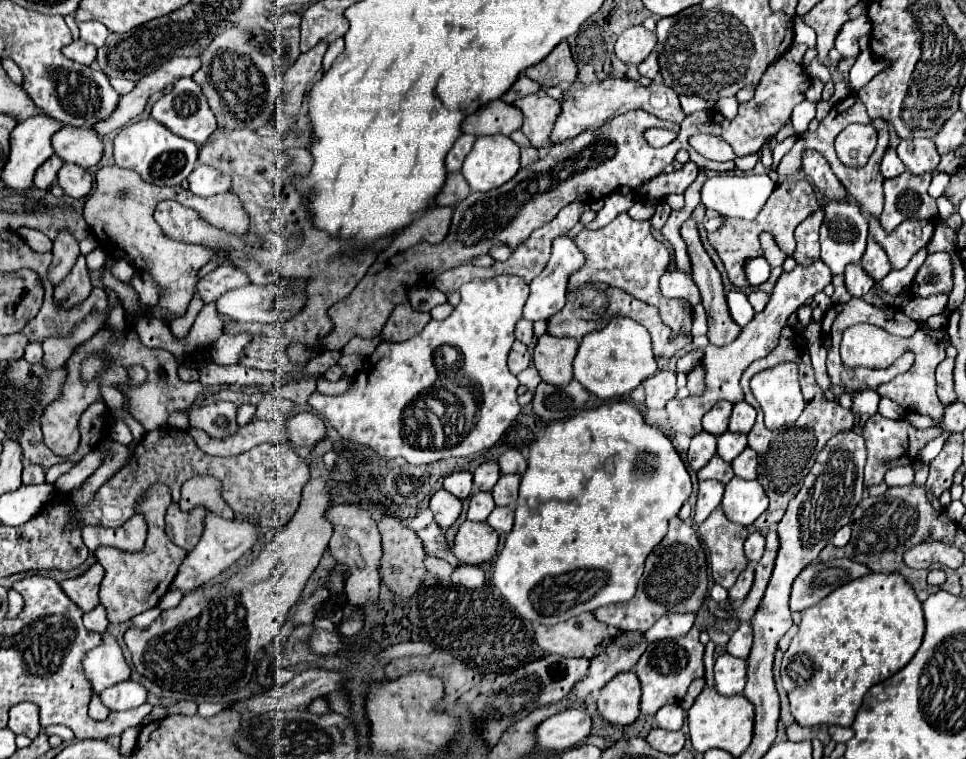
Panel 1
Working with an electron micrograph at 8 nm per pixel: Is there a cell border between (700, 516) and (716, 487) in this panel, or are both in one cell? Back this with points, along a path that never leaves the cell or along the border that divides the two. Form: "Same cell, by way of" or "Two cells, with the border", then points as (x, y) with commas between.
Same cell, by way of (710, 502)

